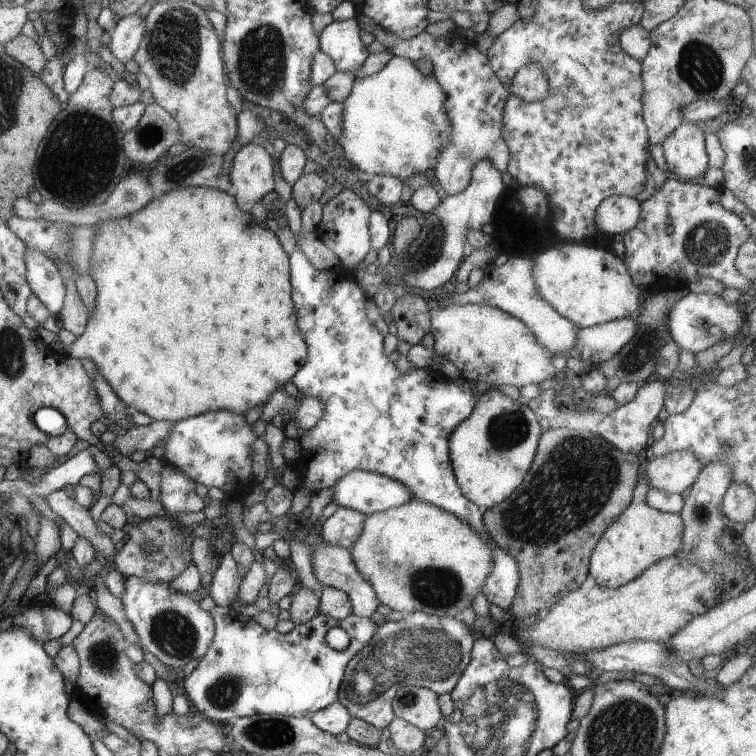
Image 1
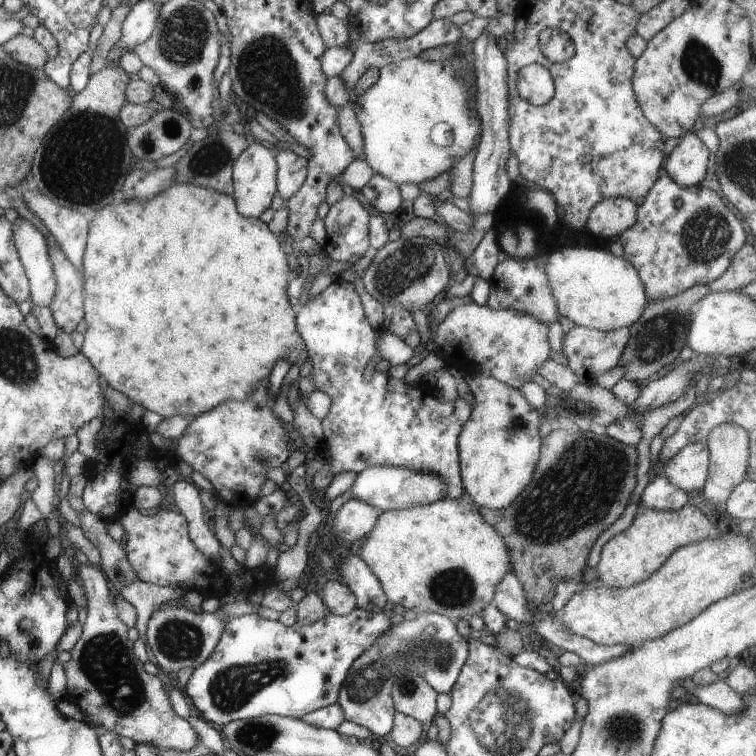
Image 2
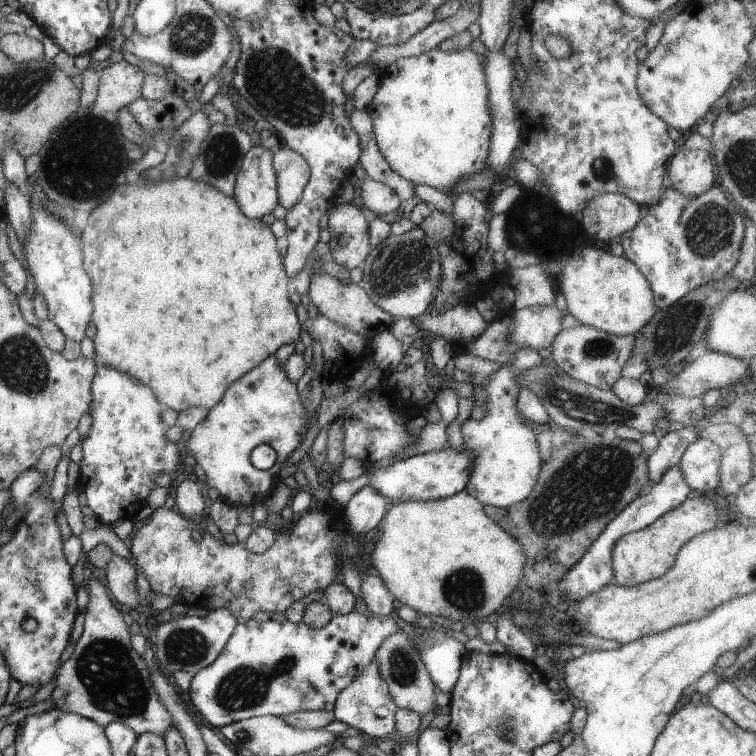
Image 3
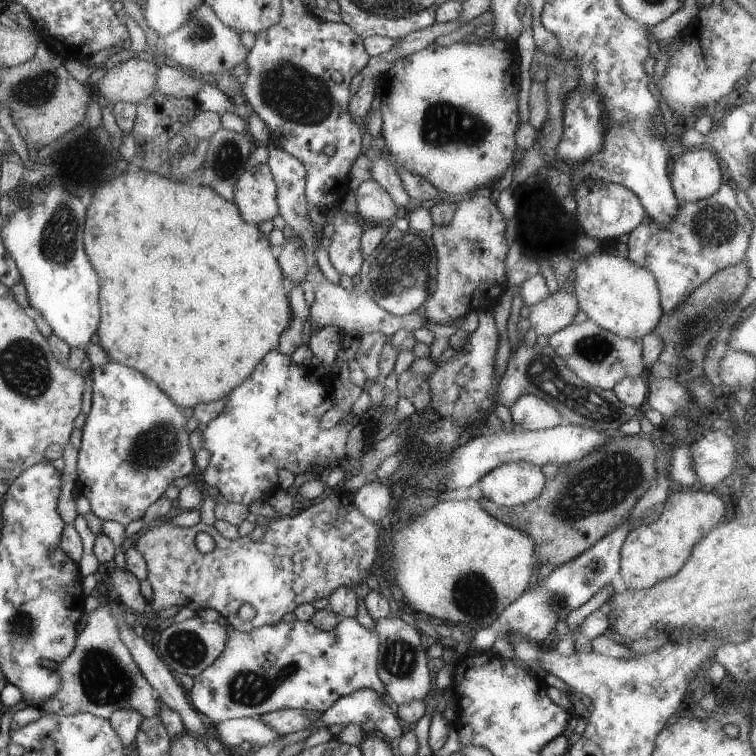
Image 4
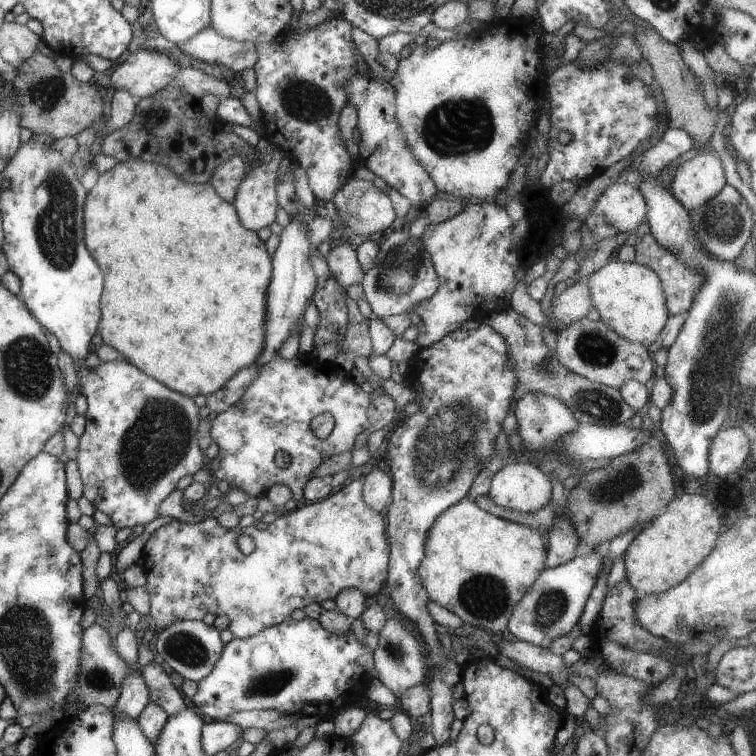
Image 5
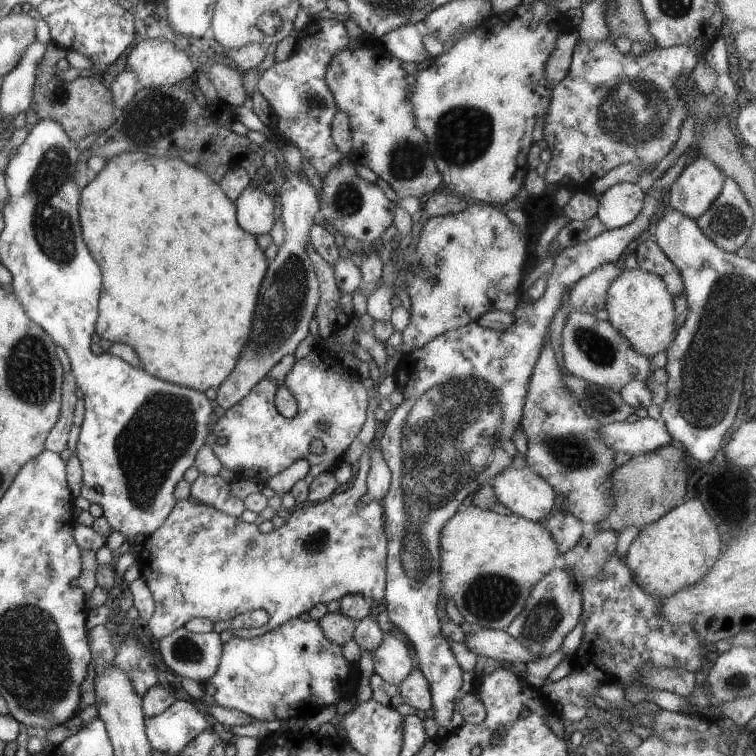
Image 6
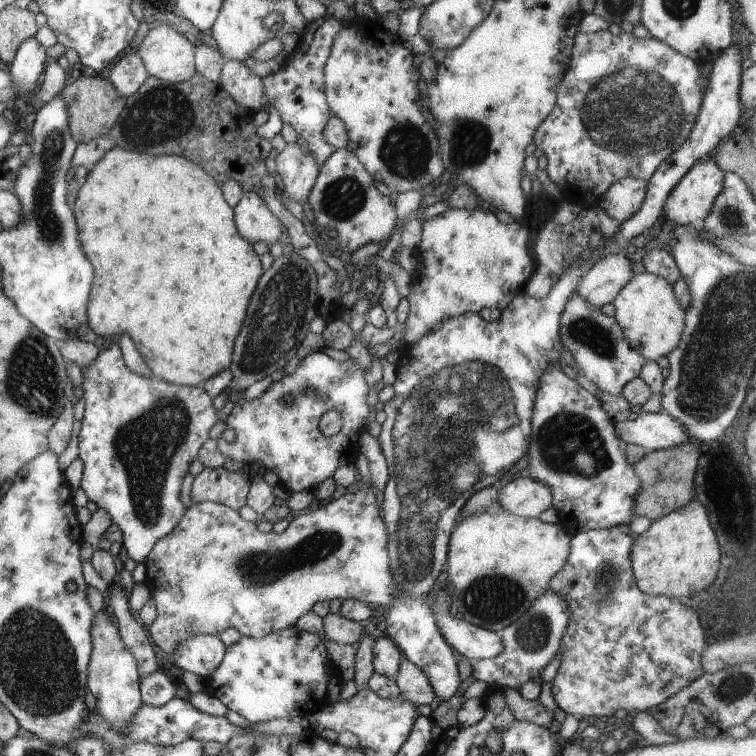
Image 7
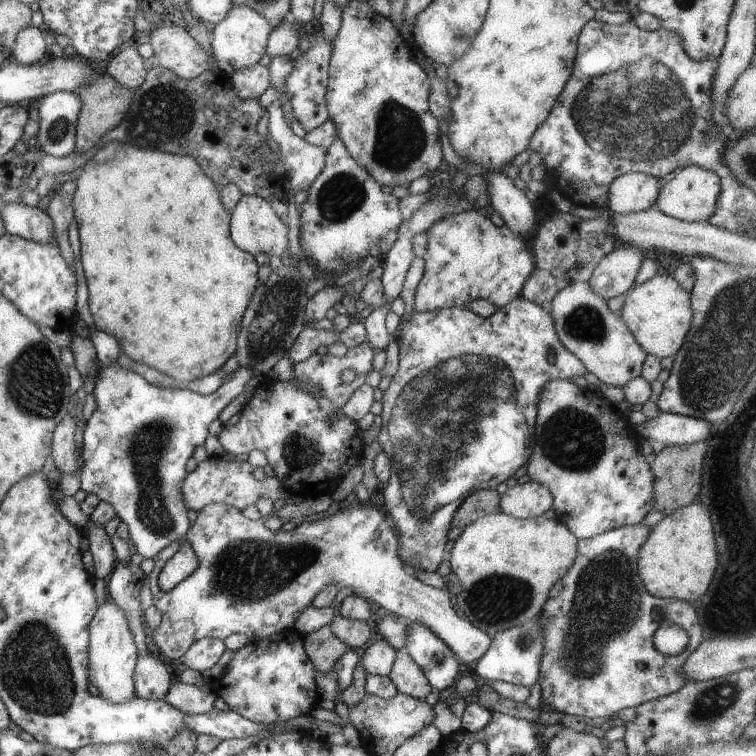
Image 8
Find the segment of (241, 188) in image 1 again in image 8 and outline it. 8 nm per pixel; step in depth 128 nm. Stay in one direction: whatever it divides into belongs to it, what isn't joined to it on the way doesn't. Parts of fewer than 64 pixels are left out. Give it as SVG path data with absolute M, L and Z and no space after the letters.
M241 195L229 213L230 237L239 250L248 252L253 256L261 252L268 257L280 257L283 251L287 249L287 225L275 215L271 206L264 199L257 195Z

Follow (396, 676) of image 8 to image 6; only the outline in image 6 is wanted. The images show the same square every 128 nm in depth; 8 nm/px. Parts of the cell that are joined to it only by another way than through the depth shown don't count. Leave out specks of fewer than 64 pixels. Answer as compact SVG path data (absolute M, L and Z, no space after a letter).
M417 666L413 667L403 680L400 680L398 689L402 702L405 704L424 711L427 711L432 706L427 679Z

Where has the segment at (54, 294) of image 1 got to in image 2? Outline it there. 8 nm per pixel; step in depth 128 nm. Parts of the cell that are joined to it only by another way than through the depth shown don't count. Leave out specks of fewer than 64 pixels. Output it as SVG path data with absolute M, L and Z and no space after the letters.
M19 217L12 226L12 237L30 286L31 303L47 307L56 284L50 269L48 246L44 236L30 221Z

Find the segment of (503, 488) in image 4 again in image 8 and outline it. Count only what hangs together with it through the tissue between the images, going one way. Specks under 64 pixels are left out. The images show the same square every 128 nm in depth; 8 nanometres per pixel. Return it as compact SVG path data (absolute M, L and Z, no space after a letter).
M535 481L516 483L500 495L500 510L518 519L530 519L542 515L552 506L549 489Z

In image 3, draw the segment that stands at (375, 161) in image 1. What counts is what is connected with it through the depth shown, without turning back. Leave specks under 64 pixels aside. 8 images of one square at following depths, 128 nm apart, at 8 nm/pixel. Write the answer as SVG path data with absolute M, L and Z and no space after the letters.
M435 48L398 58L394 65L385 66L377 90L365 110L371 115L373 143L394 173L414 185L429 185L451 193L461 179L484 170L492 133L484 62L483 55L469 48L454 51Z

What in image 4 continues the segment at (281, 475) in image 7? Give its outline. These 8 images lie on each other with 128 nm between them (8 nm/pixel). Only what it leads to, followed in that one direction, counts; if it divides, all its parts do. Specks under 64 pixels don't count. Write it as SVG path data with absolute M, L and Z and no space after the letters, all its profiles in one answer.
M271 349L267 354L261 359L261 362L252 370L252 373L240 382L235 388L232 388L227 394L228 399L225 401L223 410L208 423L206 423L201 428L201 444L205 450L208 450L210 457L206 468L201 473L202 481L209 486L215 486L218 490L218 494L221 494L221 500L227 501L228 503L239 503L242 505L251 504L254 500L261 500L261 502L266 502L269 497L271 497L275 491L279 489L277 482L277 470L280 468L285 468L292 472L295 476L301 474L306 469L309 469L311 465L318 465L319 468L330 468L335 465L338 460L346 457L345 443L348 439L349 431L352 425L348 423L352 417L351 410L343 416L340 421L330 429L321 429L319 426L319 420L322 414L331 408L334 404L333 392L331 389L331 381L329 374L325 374L321 379L319 376L315 376L313 372L309 372L306 365L297 365L291 361L290 355L282 355L275 349Z

